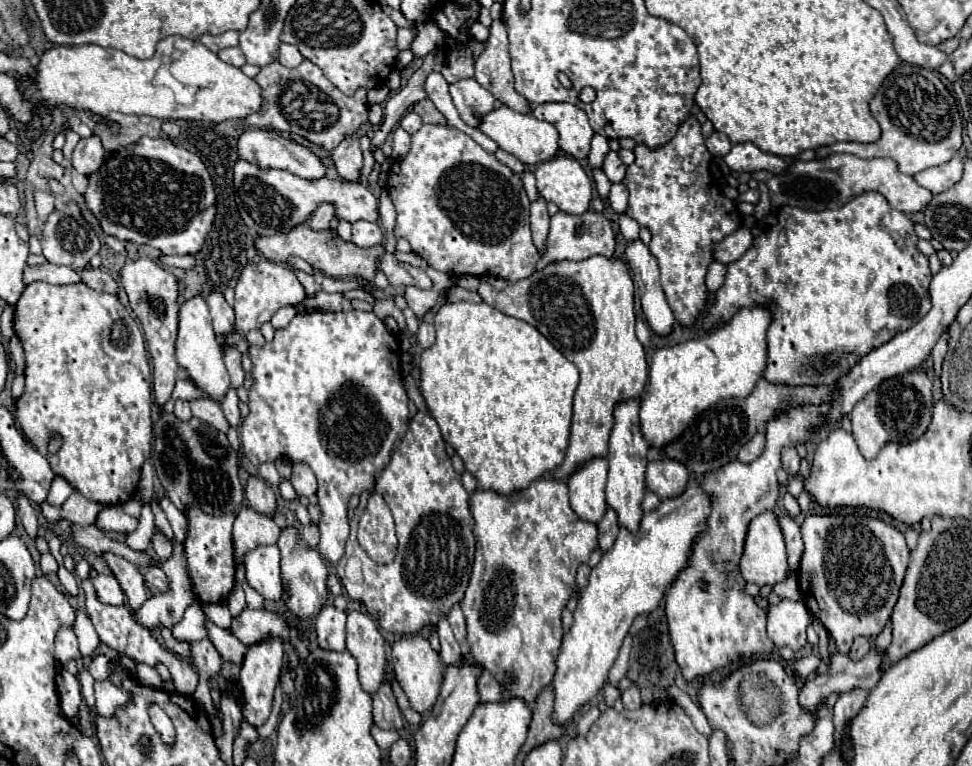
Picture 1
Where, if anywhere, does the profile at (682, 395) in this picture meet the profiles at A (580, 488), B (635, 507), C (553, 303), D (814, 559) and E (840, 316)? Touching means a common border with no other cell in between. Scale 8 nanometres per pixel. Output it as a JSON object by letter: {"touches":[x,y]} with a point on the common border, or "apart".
{"A":"apart","B":{"touches":[639,427]},"C":{"touches":[648,377]},"D":"apart","E":{"touches":[765,333]}}

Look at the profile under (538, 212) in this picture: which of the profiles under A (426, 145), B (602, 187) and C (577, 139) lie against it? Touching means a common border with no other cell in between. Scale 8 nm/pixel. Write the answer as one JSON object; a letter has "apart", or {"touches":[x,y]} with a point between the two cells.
{"A":{"touches":[530,231]},"B":"apart","C":"apart"}

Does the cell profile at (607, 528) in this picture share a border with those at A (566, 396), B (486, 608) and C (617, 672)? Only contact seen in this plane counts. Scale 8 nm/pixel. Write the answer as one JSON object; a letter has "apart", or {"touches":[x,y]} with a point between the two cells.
{"A":"apart","B":{"touches":[597,535]},"C":"apart"}

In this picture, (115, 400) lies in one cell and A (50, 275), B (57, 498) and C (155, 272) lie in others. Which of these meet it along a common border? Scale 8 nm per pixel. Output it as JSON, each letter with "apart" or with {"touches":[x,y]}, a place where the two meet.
{"A":{"touches":[53,284]},"B":{"touches":[67,481]},"C":{"touches":[142,334]}}

